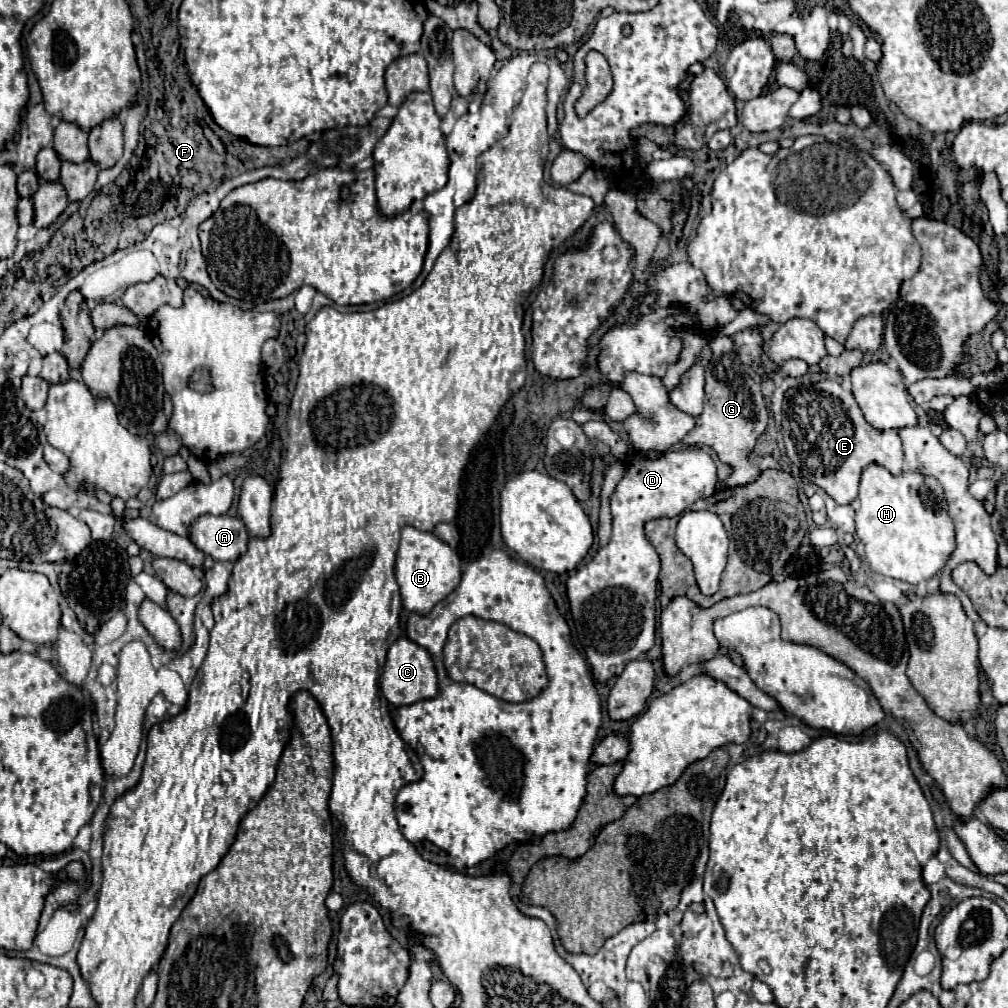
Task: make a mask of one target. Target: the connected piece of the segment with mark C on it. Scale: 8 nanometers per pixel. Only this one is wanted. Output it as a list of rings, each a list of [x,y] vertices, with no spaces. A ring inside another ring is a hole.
[[[406,637],[396,639],[388,649],[386,665],[384,665],[382,677],[380,677],[380,689],[386,697],[386,701],[394,707],[412,705],[416,701],[434,697],[438,693],[438,685],[436,685],[436,671],[434,671],[430,653]]]

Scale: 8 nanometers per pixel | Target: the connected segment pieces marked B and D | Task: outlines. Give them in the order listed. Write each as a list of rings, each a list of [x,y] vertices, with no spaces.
[[[410,525],[402,529],[402,539],[400,539],[400,549],[396,555],[396,581],[400,585],[400,595],[402,595],[402,605],[406,611],[416,611],[416,613],[426,613],[432,611],[436,603],[446,599],[454,587],[458,587],[462,569],[460,569],[460,557],[458,553],[444,541],[440,541],[436,535],[428,531],[418,531]]]
[[[686,447],[682,451],[666,451],[656,459],[642,457],[638,453],[628,455],[624,461],[624,479],[618,481],[612,499],[612,539],[610,543],[600,549],[584,569],[576,569],[570,579],[566,581],[570,611],[574,619],[574,627],[578,633],[578,641],[584,645],[584,655],[590,663],[592,675],[598,683],[608,683],[610,679],[618,677],[628,661],[644,657],[654,647],[656,635],[656,589],[658,589],[658,575],[660,575],[660,557],[654,545],[646,539],[644,525],[650,519],[660,517],[678,517],[682,515],[694,501],[706,499],[714,493],[716,485],[716,463],[708,451],[702,447]]]

